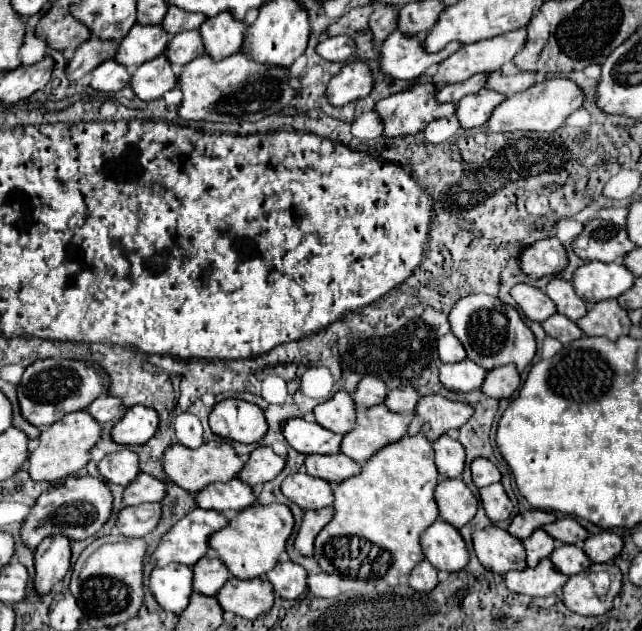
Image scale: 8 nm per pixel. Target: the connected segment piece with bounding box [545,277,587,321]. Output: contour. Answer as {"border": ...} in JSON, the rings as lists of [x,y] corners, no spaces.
{"border":[[[555,277],[555,279],[549,281],[545,293],[555,301],[557,311],[561,315],[569,317],[571,321],[577,321],[577,319],[581,319],[587,313],[587,305],[583,303],[581,297],[577,297],[571,281]]]}

